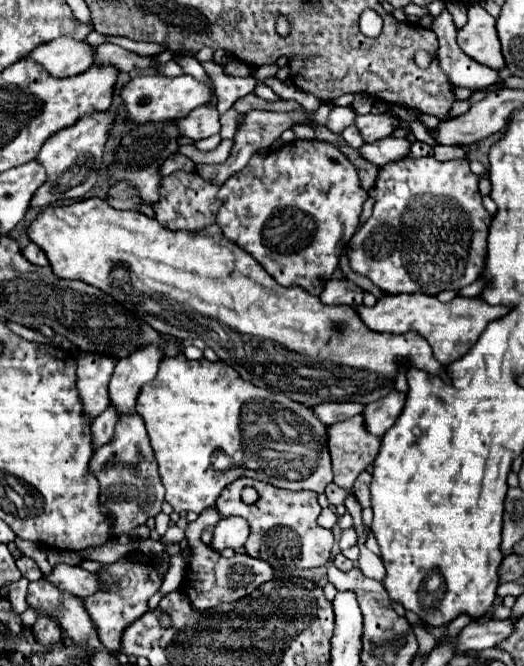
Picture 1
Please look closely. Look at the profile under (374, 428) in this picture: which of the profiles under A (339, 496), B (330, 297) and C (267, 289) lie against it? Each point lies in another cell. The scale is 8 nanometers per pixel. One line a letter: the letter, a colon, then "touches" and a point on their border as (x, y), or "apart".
A: apart
B: apart
C: touches (379, 398)

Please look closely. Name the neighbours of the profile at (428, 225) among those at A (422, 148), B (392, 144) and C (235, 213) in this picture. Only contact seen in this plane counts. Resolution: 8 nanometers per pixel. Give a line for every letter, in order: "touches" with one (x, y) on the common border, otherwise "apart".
A: touches (419, 157)
B: touches (392, 161)
C: touches (353, 234)

